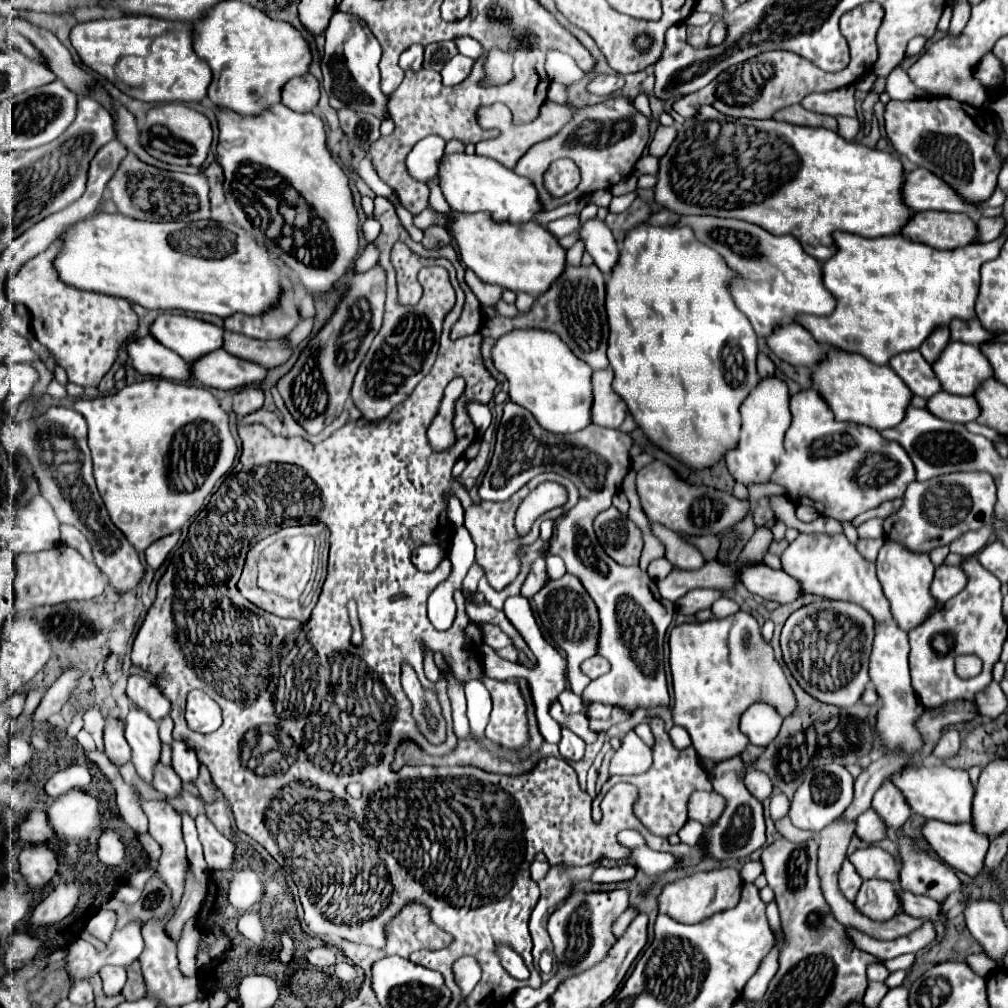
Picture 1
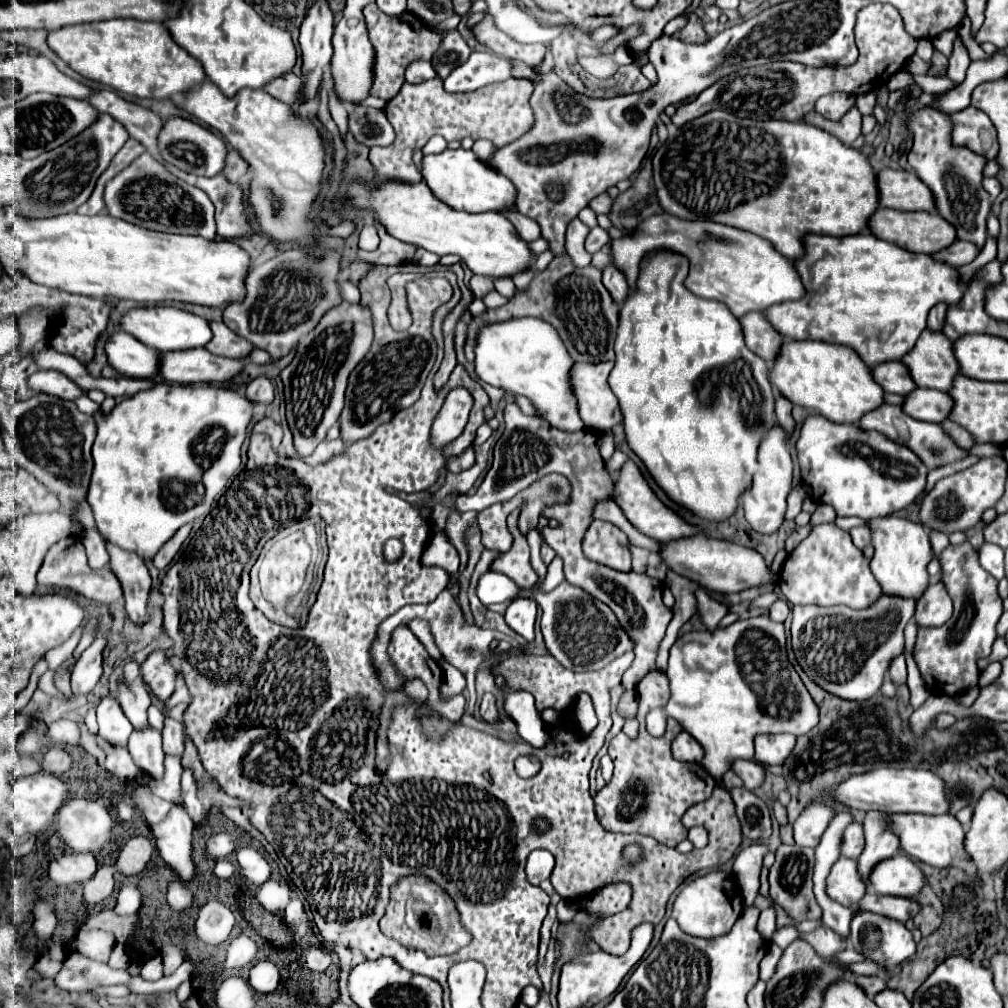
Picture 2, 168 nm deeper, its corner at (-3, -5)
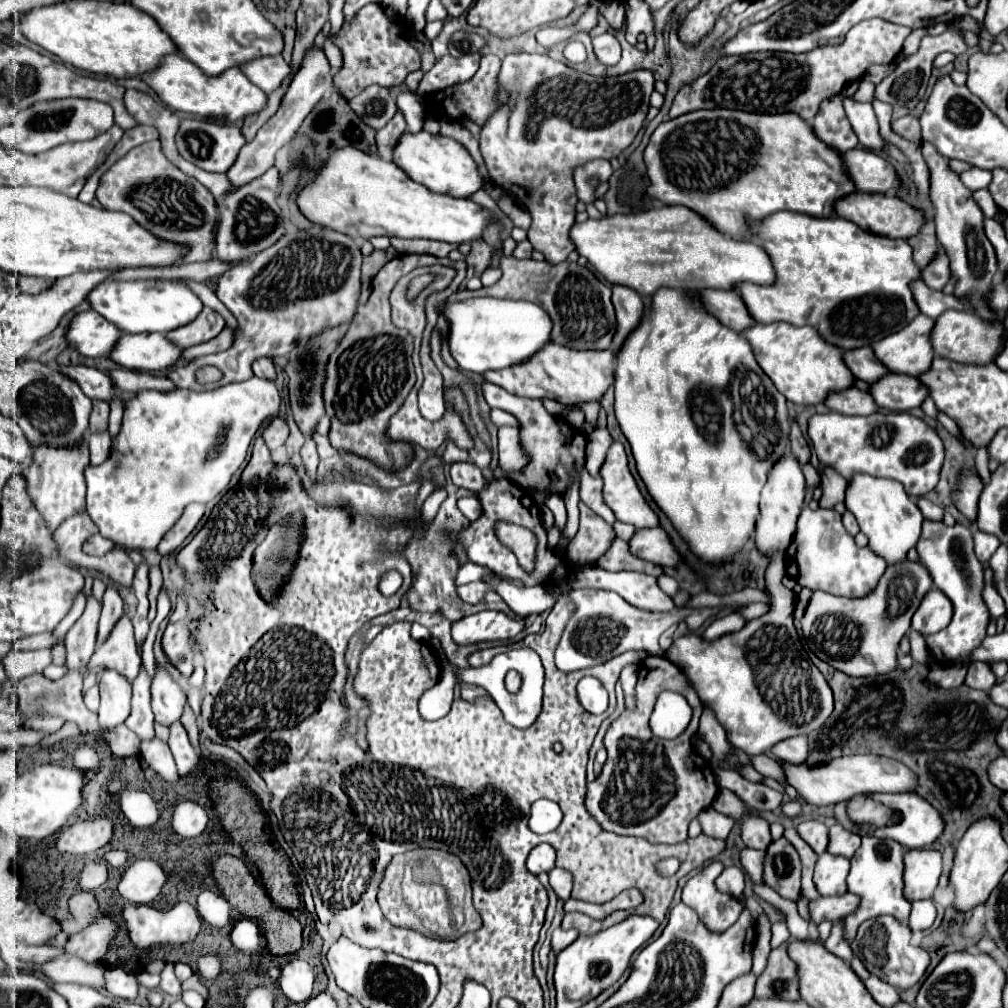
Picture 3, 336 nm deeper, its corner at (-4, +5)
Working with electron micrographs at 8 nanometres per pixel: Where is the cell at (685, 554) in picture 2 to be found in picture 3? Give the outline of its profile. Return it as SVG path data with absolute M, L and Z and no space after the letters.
M661 527L637 529L633 533L633 539L629 539L629 547L635 557L657 563L661 567L677 565L681 561L679 553L671 547L671 541Z

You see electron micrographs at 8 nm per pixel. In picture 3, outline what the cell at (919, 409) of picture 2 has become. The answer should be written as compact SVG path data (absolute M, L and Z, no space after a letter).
M891 373L891 375L883 375L879 383L871 385L871 395L875 403L883 409L911 411L923 403L929 391L917 377Z

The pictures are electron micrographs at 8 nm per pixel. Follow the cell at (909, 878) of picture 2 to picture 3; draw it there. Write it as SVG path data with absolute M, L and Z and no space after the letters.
M911 849L905 853L905 897L909 901L931 899L941 877L943 861L935 849Z

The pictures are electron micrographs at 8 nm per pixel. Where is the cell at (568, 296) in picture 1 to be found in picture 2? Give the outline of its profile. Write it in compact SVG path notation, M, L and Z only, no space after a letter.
M560 253L550 261L544 271L540 271L532 279L528 291L518 291L516 297L512 297L504 307L488 309L482 317L474 317L468 329L468 343L474 345L480 329L486 325L518 317L538 317L558 331L576 363L614 361L618 311L620 305L610 297L608 289L602 285L602 273L598 269L594 265L578 269L566 253Z

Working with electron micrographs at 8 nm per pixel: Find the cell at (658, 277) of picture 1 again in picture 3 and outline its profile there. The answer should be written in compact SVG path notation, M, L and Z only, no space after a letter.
M659 289L653 295L653 305L651 309L645 313L641 325L631 333L631 337L627 337L625 345L621 347L619 355L617 355L617 369L615 369L615 417L619 421L619 427L623 431L623 435L627 437L629 445L631 445L631 453L635 457L635 465L637 465L637 473L643 479L649 495L653 497L653 501L657 503L657 507L667 515L667 519L671 521L671 525L675 527L675 531L683 537L683 541L687 543L689 551L693 555L697 555L703 563L707 565L725 565L725 563L733 563L737 553L745 547L747 539L751 537L753 529L755 529L755 521L759 515L759 495L763 485L767 483L767 475L775 463L777 457L789 453L787 449L787 435L791 429L791 417L789 417L789 409L787 409L787 399L775 389L775 385L771 383L771 379L767 379L767 375L763 373L763 369L757 365L753 353L751 353L751 345L747 343L747 339L743 339L739 333L733 333L731 329L723 327L717 319L713 319L711 315L705 313L705 309L697 307L699 303L693 299L691 301L691 291L677 291L677 289Z

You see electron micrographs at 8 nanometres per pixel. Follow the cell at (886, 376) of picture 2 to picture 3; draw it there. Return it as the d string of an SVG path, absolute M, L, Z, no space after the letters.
M859 347L855 351L845 351L843 353L843 361L847 363L849 371L857 377L857 379L867 379L869 383L877 381L879 377L883 377L885 373L889 373L889 369L885 369L873 355L871 347Z

